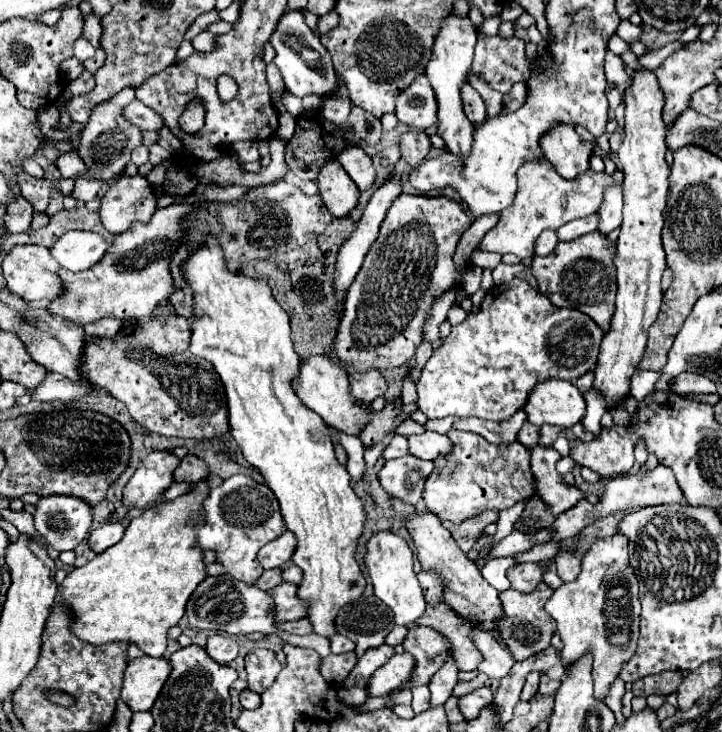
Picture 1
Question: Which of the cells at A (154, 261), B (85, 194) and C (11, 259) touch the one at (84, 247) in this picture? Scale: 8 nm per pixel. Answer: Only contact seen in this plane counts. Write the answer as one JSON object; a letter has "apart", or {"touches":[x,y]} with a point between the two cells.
{"A":{"touches":[92,266]},"B":"apart","C":{"touches":[54,258]}}

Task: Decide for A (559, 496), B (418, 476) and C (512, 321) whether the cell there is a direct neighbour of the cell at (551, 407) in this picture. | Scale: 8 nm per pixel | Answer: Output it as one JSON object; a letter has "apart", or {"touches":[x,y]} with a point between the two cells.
{"A":{"touches":[532,424]},"B":"apart","C":{"touches":[542,382]}}

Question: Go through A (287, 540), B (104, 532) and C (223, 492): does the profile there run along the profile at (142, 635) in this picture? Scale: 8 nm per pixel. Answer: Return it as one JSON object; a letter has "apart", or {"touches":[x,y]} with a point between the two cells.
{"A":"apart","B":{"touches":[115,543]},"C":{"touches":[192,527]}}

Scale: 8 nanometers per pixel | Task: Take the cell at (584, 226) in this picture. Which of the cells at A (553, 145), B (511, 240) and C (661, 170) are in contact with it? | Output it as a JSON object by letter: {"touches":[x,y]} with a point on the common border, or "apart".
{"A":"apart","B":{"touches":[575,219]},"C":"apart"}

